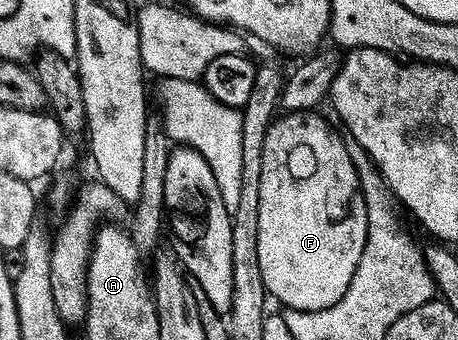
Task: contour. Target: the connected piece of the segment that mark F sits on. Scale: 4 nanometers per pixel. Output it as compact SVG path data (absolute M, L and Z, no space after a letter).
M295 110L281 115L275 122L271 121L266 128L266 139L263 146L263 178L260 180L259 200L259 234L258 254L260 272L263 274L263 284L266 293L271 299L279 298L283 307L291 310L323 310L340 296L348 288L352 276L356 272L356 264L360 264L360 256L364 252L366 243L366 205L362 191L358 189L358 173L352 164L352 160L346 151L346 142L336 131L330 130L330 126L314 110Z

